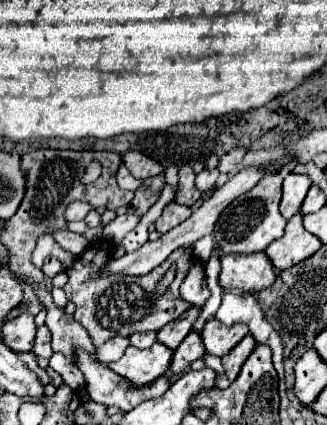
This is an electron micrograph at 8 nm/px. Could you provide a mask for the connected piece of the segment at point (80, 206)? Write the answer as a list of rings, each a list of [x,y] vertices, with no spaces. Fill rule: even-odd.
[[[70,202],[66,208],[66,220],[84,220],[84,216],[92,210],[92,206],[88,206],[86,202]]]

